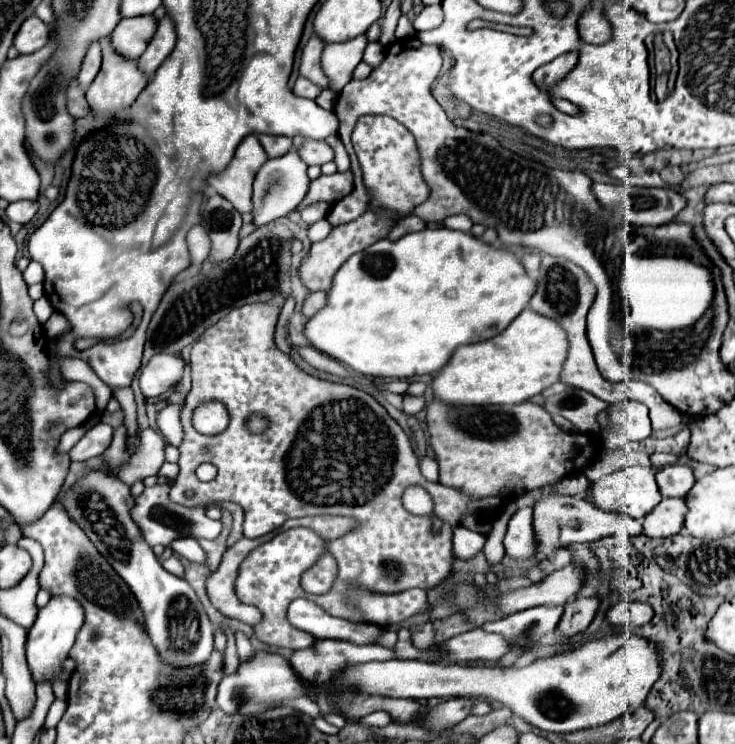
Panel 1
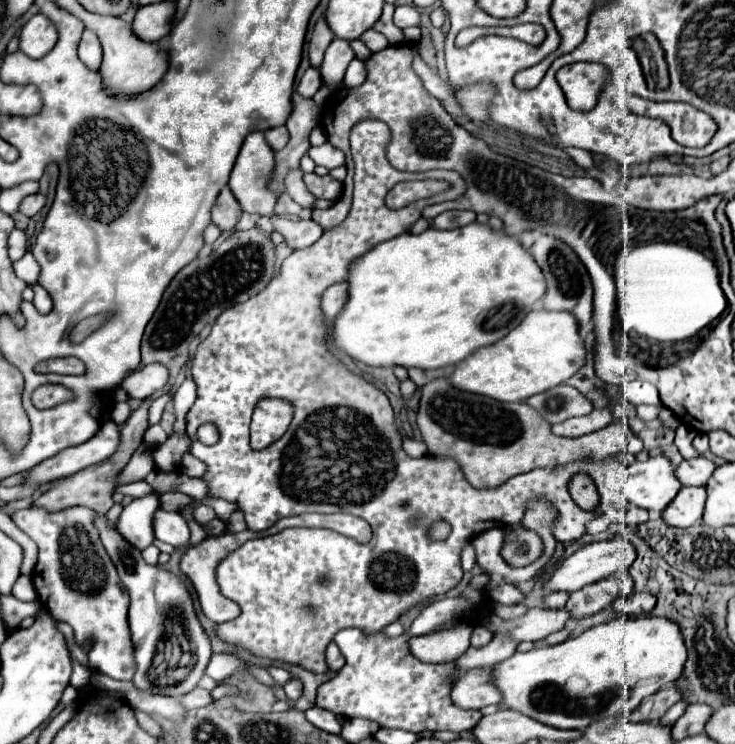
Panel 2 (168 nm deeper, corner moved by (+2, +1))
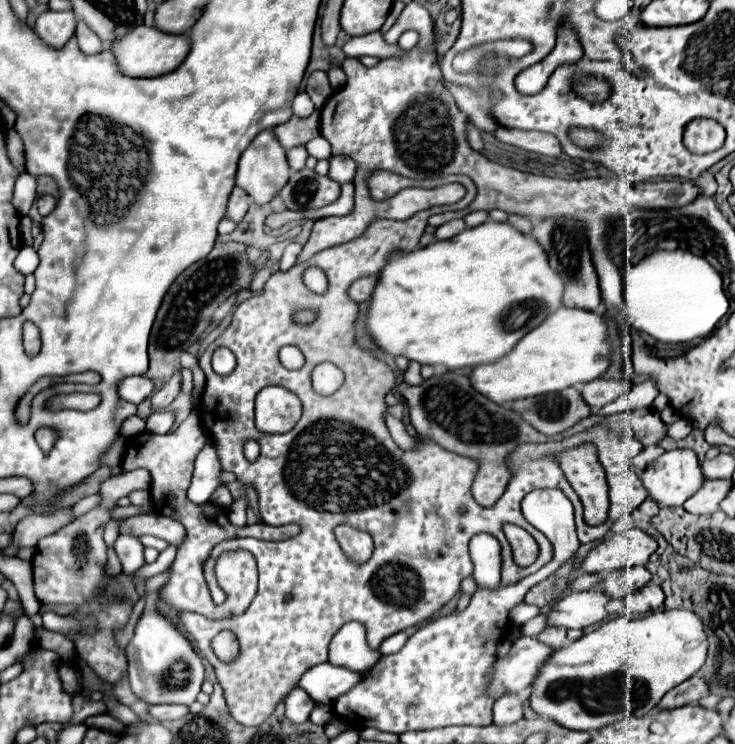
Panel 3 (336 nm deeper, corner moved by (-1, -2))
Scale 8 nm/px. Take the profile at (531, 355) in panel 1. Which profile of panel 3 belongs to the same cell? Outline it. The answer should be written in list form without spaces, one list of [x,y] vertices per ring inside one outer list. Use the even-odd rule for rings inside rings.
[[[559,308],[549,314],[537,328],[527,332],[515,348],[493,364],[473,368],[469,380],[477,392],[497,404],[559,392],[579,382],[599,378],[611,362],[611,340],[607,324],[595,312],[577,308]]]

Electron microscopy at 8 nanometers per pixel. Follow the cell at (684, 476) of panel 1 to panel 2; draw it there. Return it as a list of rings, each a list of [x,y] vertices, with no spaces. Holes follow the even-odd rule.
[[[696,457],[696,459],[690,459],[690,461],[682,461],[678,467],[676,467],[676,475],[680,479],[682,485],[706,485],[706,481],[712,477],[716,469],[716,463],[706,459],[706,457]]]

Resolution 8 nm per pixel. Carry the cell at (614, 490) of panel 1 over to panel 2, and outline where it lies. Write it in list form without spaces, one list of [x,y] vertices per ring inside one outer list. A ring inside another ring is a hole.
[[[654,455],[648,461],[636,461],[620,475],[620,489],[630,503],[660,513],[682,489],[674,477],[674,465],[666,455]]]

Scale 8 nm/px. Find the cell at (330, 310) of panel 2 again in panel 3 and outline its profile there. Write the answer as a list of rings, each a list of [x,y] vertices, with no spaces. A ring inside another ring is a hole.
[[[377,276],[361,278],[361,280],[353,282],[353,284],[349,286],[349,298],[351,298],[353,302],[357,302],[357,304],[359,304],[359,302],[369,300],[369,296],[371,296],[371,292],[373,292],[375,284],[377,284]]]

